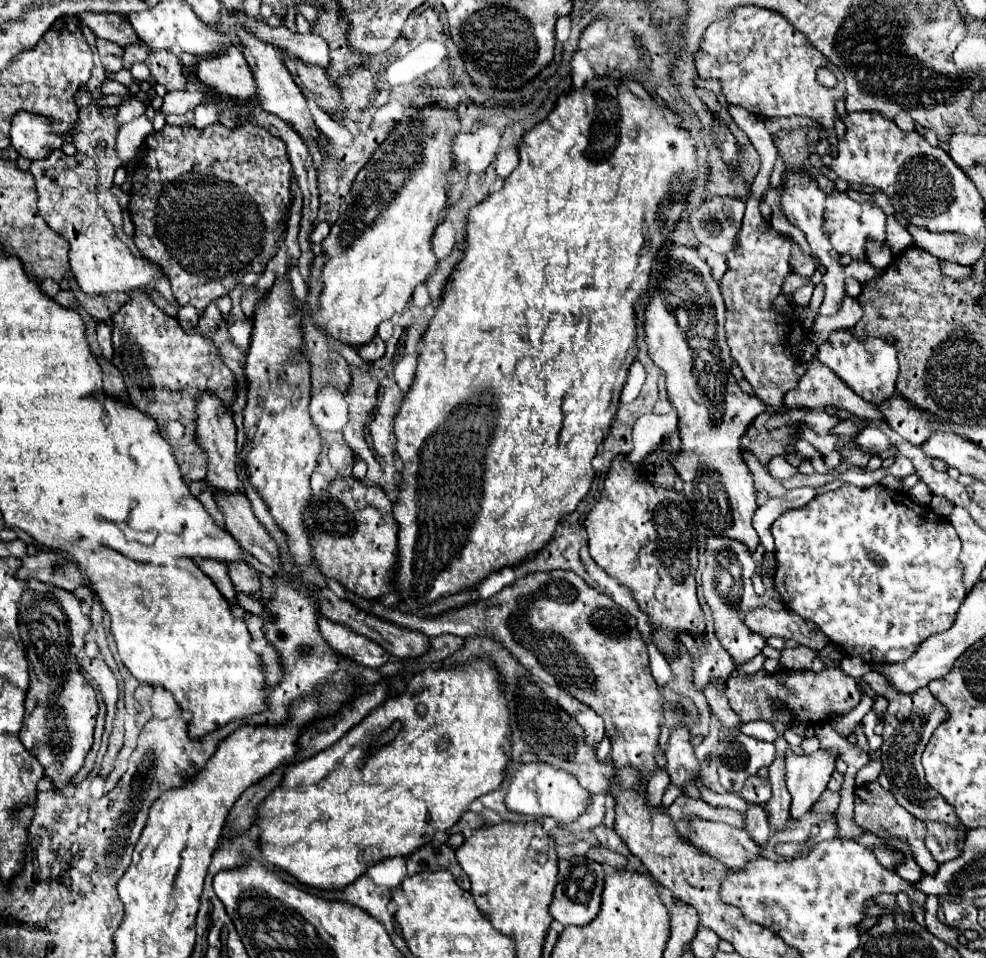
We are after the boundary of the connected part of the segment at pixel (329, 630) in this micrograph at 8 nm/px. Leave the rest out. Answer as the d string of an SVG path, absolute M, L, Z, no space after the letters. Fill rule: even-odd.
M320 618L320 634L330 642L330 646L344 656L354 658L358 664L370 666L370 668L380 668L390 660L390 654L384 652L382 646L376 642L352 632L346 626L332 624L326 618Z

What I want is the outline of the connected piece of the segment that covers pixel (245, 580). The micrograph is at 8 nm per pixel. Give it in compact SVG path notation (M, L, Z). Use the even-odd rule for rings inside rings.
M230 564L228 572L230 572L236 592L242 592L248 596L260 594L260 578L258 578L258 572L250 564Z

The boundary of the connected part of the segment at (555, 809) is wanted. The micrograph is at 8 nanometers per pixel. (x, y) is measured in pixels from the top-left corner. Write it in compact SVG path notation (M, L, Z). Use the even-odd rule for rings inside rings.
M530 762L522 764L520 770L514 774L504 804L510 812L516 814L542 816L542 818L550 816L558 822L574 822L580 814L588 810L588 806L592 804L592 796L578 784L576 776L572 776L570 772L552 768L550 764L544 762Z

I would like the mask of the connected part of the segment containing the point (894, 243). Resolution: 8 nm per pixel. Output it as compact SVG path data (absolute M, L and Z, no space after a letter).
M888 216L886 230L888 230L888 248L890 248L892 256L898 256L898 254L902 254L904 250L908 250L908 248L914 246L914 240L912 240L912 236L908 234L908 230L902 228L900 222L898 222L894 216Z

